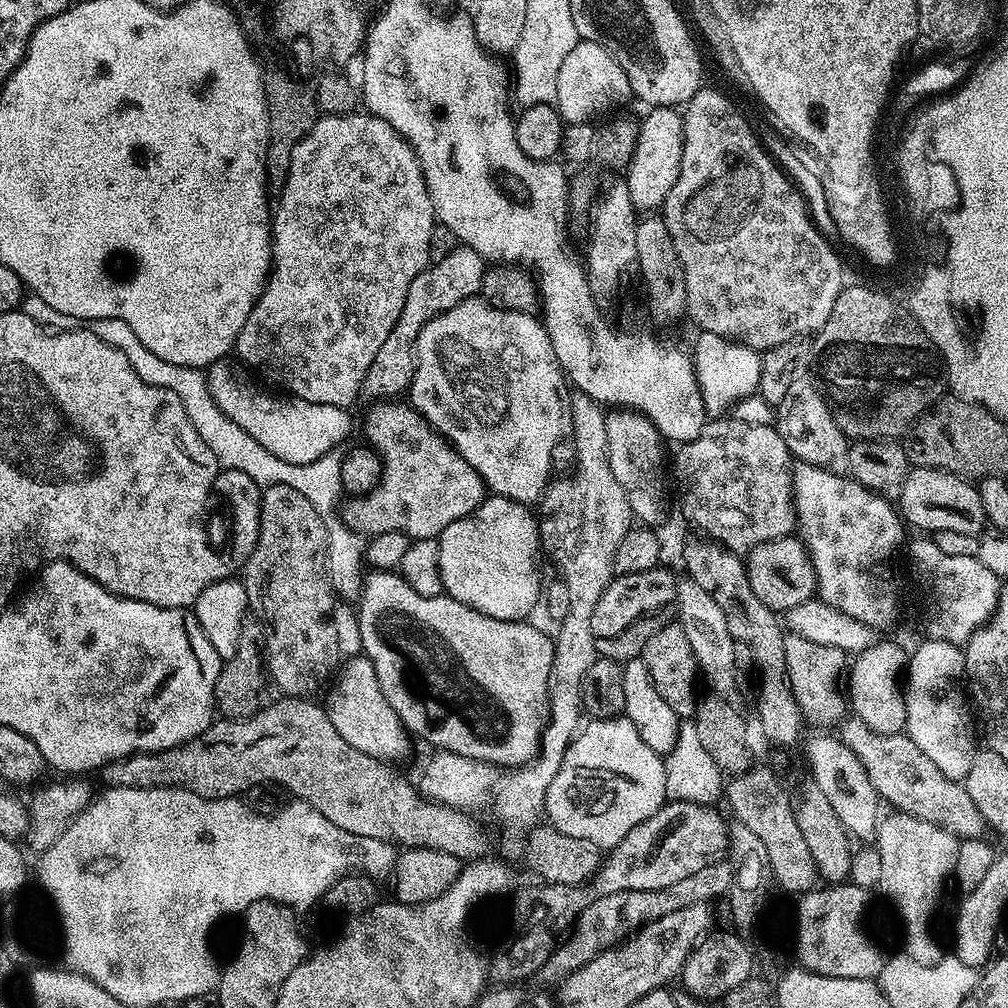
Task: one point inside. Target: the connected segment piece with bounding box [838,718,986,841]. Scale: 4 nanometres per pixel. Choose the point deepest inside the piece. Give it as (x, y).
(903, 776)

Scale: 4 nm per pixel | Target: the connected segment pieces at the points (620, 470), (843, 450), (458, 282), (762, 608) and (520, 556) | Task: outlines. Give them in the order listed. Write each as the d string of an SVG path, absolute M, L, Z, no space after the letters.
M612 410L604 417L608 439L608 461L618 486L630 502L633 517L653 530L668 520L668 484L664 481L665 441L646 416L631 410Z
M806 376L796 377L790 384L790 396L785 410L781 420L779 417L778 427L793 457L801 463L831 469L837 474L843 473L848 467L849 445L841 439L841 431L836 427L836 417L831 405Z
M457 246L442 256L426 269L414 282L410 282L410 290L406 294L406 306L402 306L402 314L390 338L378 350L378 358L370 366L364 379L363 391L369 392L372 398L400 398L412 387L412 380L416 376L416 343L418 334L430 321L441 312L449 312L457 308L464 300L477 295L484 287L486 261L472 248Z
M694 540L687 544L684 550L684 564L688 570L687 577L706 590L718 603L719 609L726 616L726 622L730 629L732 639L739 645L748 648L752 652L752 661L755 672L758 672L760 684L758 686L758 718L765 736L774 744L784 746L794 740L794 728L805 723L801 708L794 698L792 687L789 684L788 671L786 670L785 631L783 625L778 622L779 617L772 609L765 606L754 593L750 586L748 571L743 559L737 554L724 549L715 541Z
M492 494L477 506L473 515L463 516L458 522L450 522L450 526L446 526L446 530L442 530L438 537L438 559L444 592L482 614L490 614L490 618L523 621L531 617L528 615L531 614L532 607L535 604L537 607L542 600L540 525L538 516L532 511L527 504Z

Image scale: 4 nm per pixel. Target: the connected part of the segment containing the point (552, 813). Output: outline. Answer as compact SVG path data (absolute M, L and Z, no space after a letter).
M596 718L593 721L593 724L583 725L582 731L564 754L564 764L548 787L546 816L551 827L563 836L582 838L586 842L594 842L601 850L611 850L619 846L622 838L626 838L634 826L646 822L659 812L669 799L667 763L661 753L650 750L650 746L642 742L642 734L638 734L627 718Z

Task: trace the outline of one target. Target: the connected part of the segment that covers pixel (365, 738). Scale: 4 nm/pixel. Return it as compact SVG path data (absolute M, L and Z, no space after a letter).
M357 654L349 661L347 659L341 665L331 688L326 711L334 722L338 734L341 734L350 746L361 750L368 757L385 762L400 760L409 752L411 742L409 733L399 714L386 701L381 684L378 682L377 671L367 656Z

